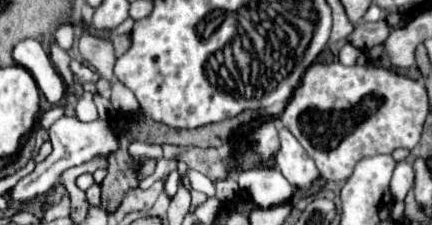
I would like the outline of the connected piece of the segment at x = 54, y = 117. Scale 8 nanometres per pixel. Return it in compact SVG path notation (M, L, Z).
M55 106L54 108L41 112L38 117L39 126L42 129L48 129L53 123L55 123L61 116L64 115L64 106Z

